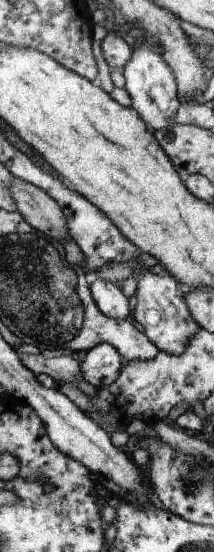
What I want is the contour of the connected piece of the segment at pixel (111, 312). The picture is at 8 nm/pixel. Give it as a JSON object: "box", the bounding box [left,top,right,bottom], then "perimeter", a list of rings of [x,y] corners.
{"box":[89,278,131,320],"perimeter":[[[93,278],[89,289],[102,314],[118,320],[131,319],[128,297],[122,293],[120,284]]]}

